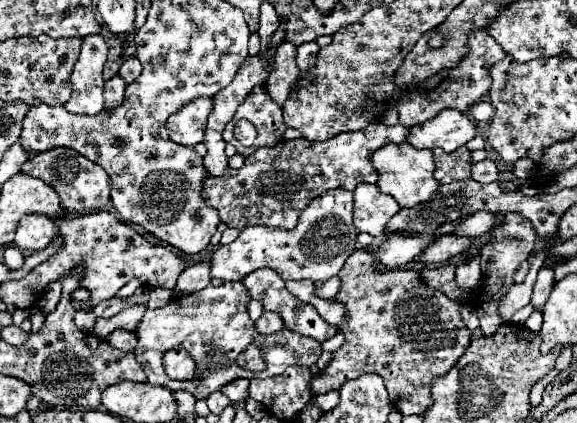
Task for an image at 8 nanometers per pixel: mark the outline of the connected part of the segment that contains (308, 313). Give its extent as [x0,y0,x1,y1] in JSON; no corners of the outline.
[243,269,337,341]

